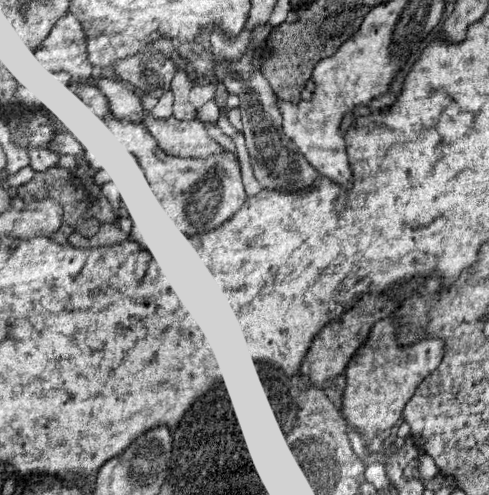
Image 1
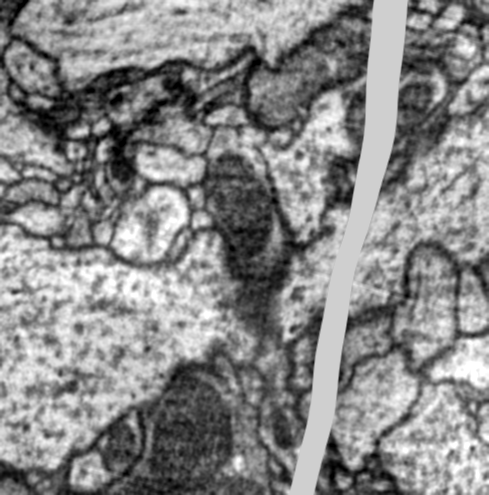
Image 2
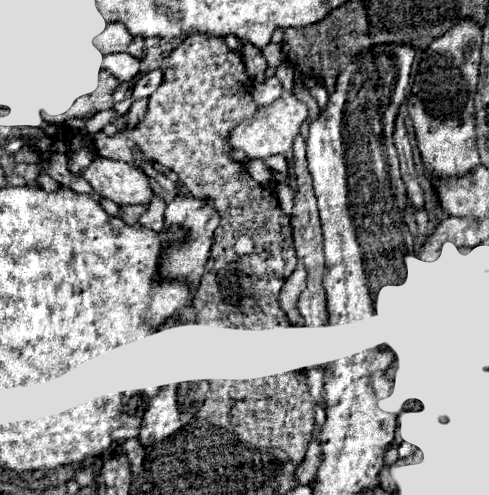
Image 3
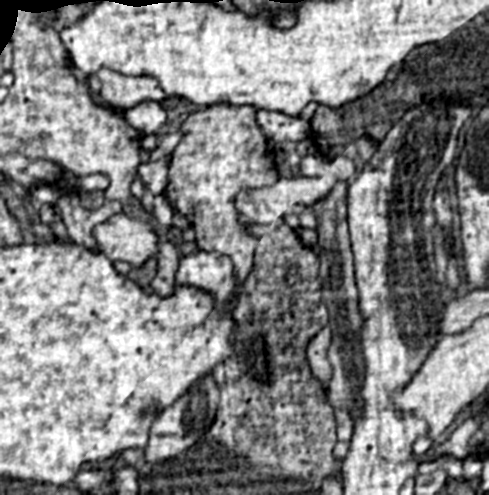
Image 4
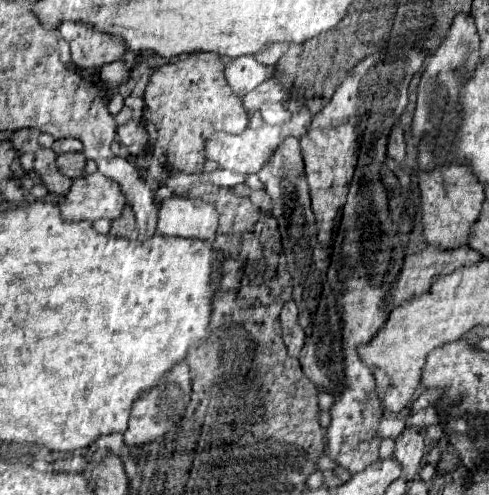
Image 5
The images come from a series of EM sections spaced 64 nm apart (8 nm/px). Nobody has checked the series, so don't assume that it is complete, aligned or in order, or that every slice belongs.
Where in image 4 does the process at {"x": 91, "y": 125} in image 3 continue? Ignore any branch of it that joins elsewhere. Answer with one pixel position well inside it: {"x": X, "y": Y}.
{"x": 155, "y": 175}

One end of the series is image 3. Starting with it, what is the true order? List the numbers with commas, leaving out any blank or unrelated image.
3, 4, 5, 2, 1

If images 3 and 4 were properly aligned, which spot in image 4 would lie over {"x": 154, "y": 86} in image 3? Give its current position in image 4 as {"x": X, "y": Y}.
{"x": 181, "y": 143}

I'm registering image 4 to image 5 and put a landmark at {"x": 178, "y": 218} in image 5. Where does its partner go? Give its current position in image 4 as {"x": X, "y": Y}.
{"x": 195, "y": 266}

